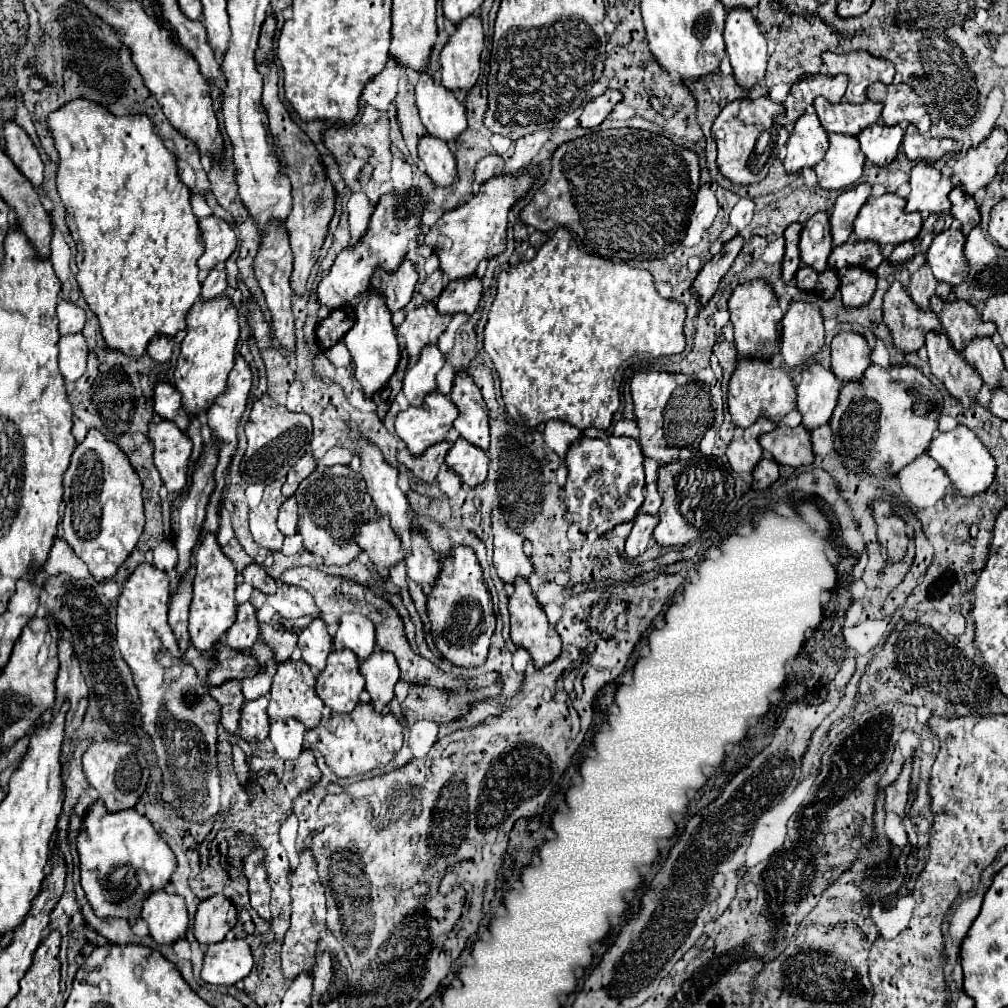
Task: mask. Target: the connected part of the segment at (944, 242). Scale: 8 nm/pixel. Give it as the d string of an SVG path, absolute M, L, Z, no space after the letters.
M958 225L946 229L932 241L926 253L926 263L932 267L938 281L956 287L966 279L968 263L964 259L964 241Z

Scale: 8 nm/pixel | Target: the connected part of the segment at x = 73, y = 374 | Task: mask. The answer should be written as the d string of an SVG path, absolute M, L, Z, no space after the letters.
M82 333L64 335L60 339L60 371L66 381L78 381L86 371L88 347Z

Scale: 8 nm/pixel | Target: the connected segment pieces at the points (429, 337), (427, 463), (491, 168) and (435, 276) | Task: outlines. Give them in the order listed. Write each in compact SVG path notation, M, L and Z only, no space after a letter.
M422 303L418 305L414 311L410 311L404 319L404 323L398 327L398 335L402 337L402 347L406 349L408 353L408 363L414 365L414 361L418 361L420 357L420 351L426 347L426 345L434 345L438 341L438 337L446 331L448 323L450 323L452 317L442 317L436 309L434 309L434 303Z
M442 441L442 443L426 449L420 457L412 457L408 449L402 449L402 451L398 451L396 461L406 465L418 479L422 479L426 483L434 483L436 475L440 473L440 465L444 463L444 457L450 447L452 447L452 443Z
M488 155L482 157L476 165L476 181L486 183L492 177L498 177L504 173L504 159L500 155Z
M436 269L436 271L422 283L422 287L420 287L422 299L424 299L424 301L434 301L434 299L442 293L444 285L446 285L446 277L442 277L442 271Z

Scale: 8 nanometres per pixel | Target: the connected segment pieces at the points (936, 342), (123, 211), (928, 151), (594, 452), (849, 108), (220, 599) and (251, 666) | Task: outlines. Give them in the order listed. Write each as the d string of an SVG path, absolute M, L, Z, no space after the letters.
M928 333L926 351L932 375L944 383L946 391L964 409L968 409L980 393L982 379L974 375L974 371L970 369L970 365L964 363L960 353L954 353L954 349L950 349L950 341L946 341L944 333Z
M74 99L74 101L68 101L66 105L62 105L60 109L56 109L54 113L50 113L46 117L46 125L50 129L56 151L60 155L56 187L58 187L58 195L60 195L64 207L66 207L66 223L68 223L70 235L72 235L72 239L76 243L76 249L78 249L78 253L76 253L76 263L78 263L76 281L78 281L78 287L80 287L86 303L90 305L90 309L100 319L100 329L102 329L106 345L126 353L128 357L140 357L146 351L146 345L154 335L176 335L180 329L186 329L186 323L184 323L186 313L200 295L200 281L198 281L196 261L204 251L204 243L202 243L202 237L200 237L198 221L196 221L196 217L192 213L192 205L190 205L192 191L182 183L182 179L178 175L176 155L162 145L162 139L156 135L156 129L154 129L152 121L146 115L116 117L104 105L98 105L98 103L88 101L88 99Z
M910 125L904 133L902 141L902 151L910 161L934 162L941 159L944 155L956 154L958 152L957 144L952 139L932 139L928 135L918 133L914 125Z
M582 435L570 445L564 463L568 469L568 487L564 487L568 513L580 523L582 533L596 529L602 535L614 525L634 519L636 509L644 501L644 455L636 439L614 435L606 439L588 439Z
M824 97L814 99L816 115L828 135L842 133L842 135L858 135L862 129L870 127L880 119L882 105L864 101L860 105L852 103L828 103Z
M206 533L200 539L194 557L196 557L196 577L194 577L194 597L190 603L190 641L196 649L214 655L216 641L234 623L236 617L236 603L234 603L236 571L232 561L222 553L222 547L218 545L214 533Z
M220 647L220 651L216 653L216 661L214 667L208 671L208 685L220 685L224 681L230 679L246 679L246 677L254 677L254 673L258 673L260 665L254 663L254 657L250 657L250 653L238 653L230 647Z

